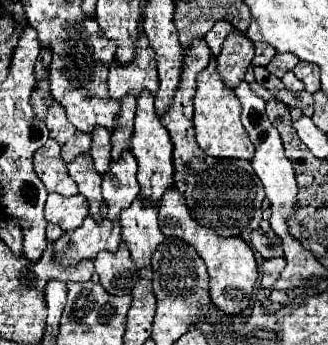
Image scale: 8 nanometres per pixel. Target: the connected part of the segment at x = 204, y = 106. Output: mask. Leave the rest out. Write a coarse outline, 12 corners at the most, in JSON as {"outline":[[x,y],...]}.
{"outline":[[211,60],[197,76],[195,138],[213,158],[251,160],[241,104]]}

